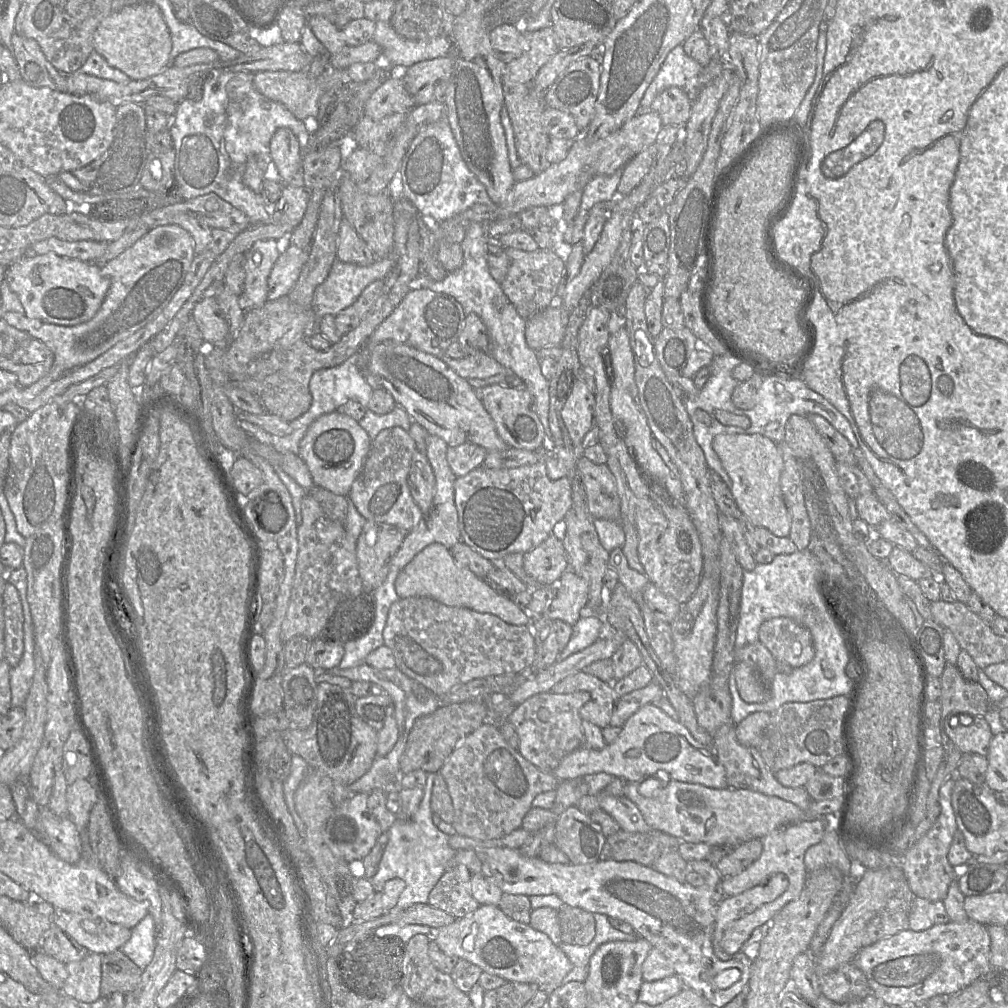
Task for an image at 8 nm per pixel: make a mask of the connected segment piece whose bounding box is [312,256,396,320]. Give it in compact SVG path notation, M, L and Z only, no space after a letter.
M396 256L376 259L373 264L368 266L345 263L339 259L335 260L327 278L314 291L312 309L317 319L320 320L327 314L335 316L341 310L352 305L370 283L385 279L395 262Z

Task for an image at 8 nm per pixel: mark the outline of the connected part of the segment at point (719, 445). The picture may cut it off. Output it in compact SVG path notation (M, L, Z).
M718 434L712 448L731 479L730 491L742 513L755 527L764 527L777 537L788 537L791 519L780 487L783 457L776 443L761 434Z

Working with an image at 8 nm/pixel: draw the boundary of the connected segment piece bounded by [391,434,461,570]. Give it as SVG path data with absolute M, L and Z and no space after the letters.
M429 434L426 440L426 457L435 476L435 494L432 505L426 514L423 514L418 525L407 533L402 545L391 561L391 568L402 570L425 547L440 543L449 550L461 541L458 525L458 512L454 502L454 483L457 479L447 461L447 443L436 435Z

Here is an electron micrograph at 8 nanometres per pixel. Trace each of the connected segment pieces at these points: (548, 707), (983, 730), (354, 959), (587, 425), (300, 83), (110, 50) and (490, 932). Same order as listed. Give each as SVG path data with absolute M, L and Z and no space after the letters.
M549 691L533 695L518 705L508 721L518 734L520 754L542 772L552 774L565 756L585 746L580 709L590 698L586 691L570 694Z
M953 714L946 718L946 734L963 754L976 753L987 757L993 734L984 716L974 716L969 725L960 724L958 717Z
M372 934L351 950L335 957L342 982L353 992L367 998L385 998L400 985L405 943L397 937L377 937Z
M577 380L561 411L574 446L580 446L585 435L595 425L594 407L595 394L584 382Z
M327 68L320 76L314 78L307 70L299 72L262 71L254 73L255 89L270 100L284 105L297 119L313 122L319 113L319 99L326 92L336 92L346 83L352 81L347 69Z
M139 3L111 13L97 27L94 51L132 81L150 78L171 65L172 38L160 8L153 3Z
M480 905L473 913L437 929L434 940L448 956L467 960L509 982L536 984L540 990L561 986L572 969L569 958L548 935L511 919L495 905Z

